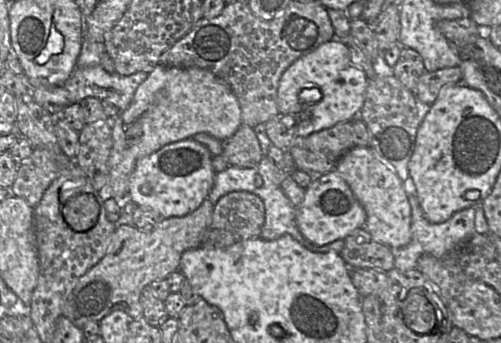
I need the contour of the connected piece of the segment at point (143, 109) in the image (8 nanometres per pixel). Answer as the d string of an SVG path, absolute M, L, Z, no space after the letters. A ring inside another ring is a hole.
M159 63L154 67L154 69L148 74L147 78L137 87L133 99L129 106L124 110L121 111L114 119L111 121L111 129L112 129L112 140L113 140L113 145L112 149L110 152L110 156L108 159L108 166L109 166L109 182L107 184L107 192L115 198L116 200L123 200L126 198L127 191L128 191L128 183L129 183L129 178L135 168L135 165L137 161L146 156L149 155L163 146L184 140L184 139L189 139L195 136L198 133L207 133L211 135L212 137L215 137L221 141L231 137L237 129L240 127L242 124L242 112L241 108L239 105L239 101L234 94L233 90L229 86L229 84L224 81L223 79L219 78L215 74L213 74L211 71L201 68L201 67L178 67L178 66L173 66L173 65L163 65Z

